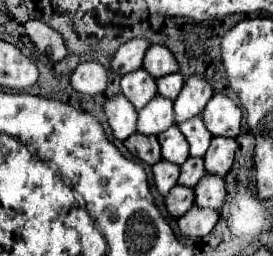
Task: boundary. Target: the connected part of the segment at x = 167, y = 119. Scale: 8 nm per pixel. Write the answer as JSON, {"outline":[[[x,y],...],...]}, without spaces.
{"outline":[[[163,96],[151,98],[141,110],[139,110],[139,120],[137,120],[137,132],[141,134],[161,134],[169,126],[175,124],[175,112],[173,112],[173,102]]]}

